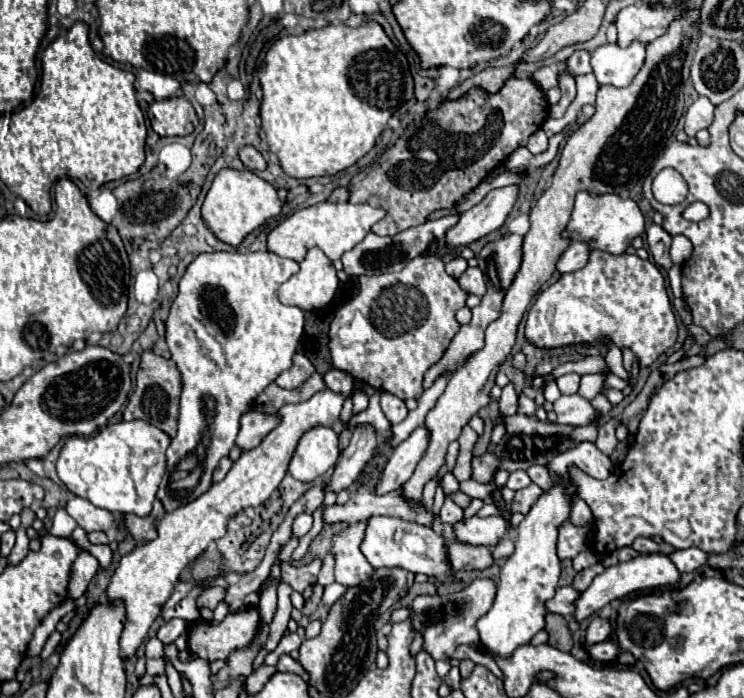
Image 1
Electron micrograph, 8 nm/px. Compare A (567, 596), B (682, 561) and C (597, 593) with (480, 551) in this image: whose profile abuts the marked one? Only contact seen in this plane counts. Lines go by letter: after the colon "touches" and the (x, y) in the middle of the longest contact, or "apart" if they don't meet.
A: apart
B: apart
C: apart

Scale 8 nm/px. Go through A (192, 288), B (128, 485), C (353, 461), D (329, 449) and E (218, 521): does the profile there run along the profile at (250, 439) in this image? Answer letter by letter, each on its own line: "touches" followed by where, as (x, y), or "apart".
A: touches (239, 425)
B: apart
C: apart
D: apart
E: touches (264, 436)

